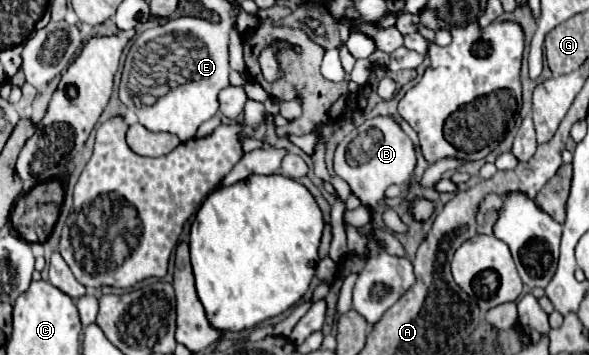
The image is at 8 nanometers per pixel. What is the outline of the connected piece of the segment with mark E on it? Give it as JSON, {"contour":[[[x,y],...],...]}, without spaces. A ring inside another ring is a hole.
{"contour":[[[179,17],[173,21],[167,21],[165,25],[155,25],[151,29],[145,29],[137,41],[131,45],[123,77],[119,85],[119,99],[135,111],[139,123],[147,127],[149,131],[163,131],[177,135],[183,143],[193,139],[199,125],[211,119],[219,111],[217,95],[221,89],[229,85],[229,59],[227,59],[227,45],[229,45],[229,29],[227,23],[211,23],[205,19],[195,17]]]}

